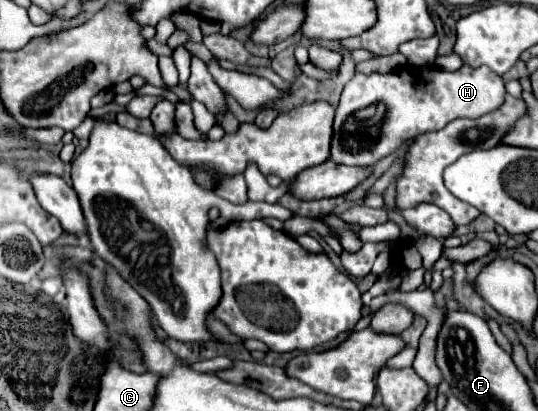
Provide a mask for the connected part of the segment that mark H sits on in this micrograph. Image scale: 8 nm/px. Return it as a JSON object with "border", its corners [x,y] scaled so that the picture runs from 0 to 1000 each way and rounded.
{"border":[[[751,161],[743,185],[662,180],[639,214],[621,287],[613,389],[639,404],[695,404],[755,341],[818,316],[848,287],[892,287],[937,253],[939,202],[911,165],[859,161],[848,175]]]}

